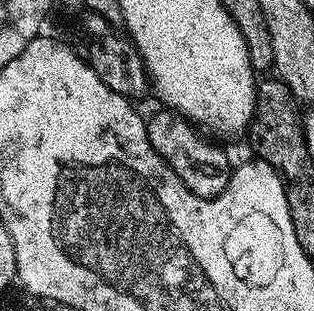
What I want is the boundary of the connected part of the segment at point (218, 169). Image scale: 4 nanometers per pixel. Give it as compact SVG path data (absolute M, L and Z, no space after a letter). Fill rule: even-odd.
M167 109L159 110L152 116L149 114L146 119L154 153L158 153L158 157L162 157L162 161L166 161L166 165L170 165L174 173L178 173L178 181L182 181L182 185L186 185L190 193L203 199L218 197L218 193L226 189L234 170L233 164L228 164L227 153L216 144L219 142L201 134L196 124L184 115Z

